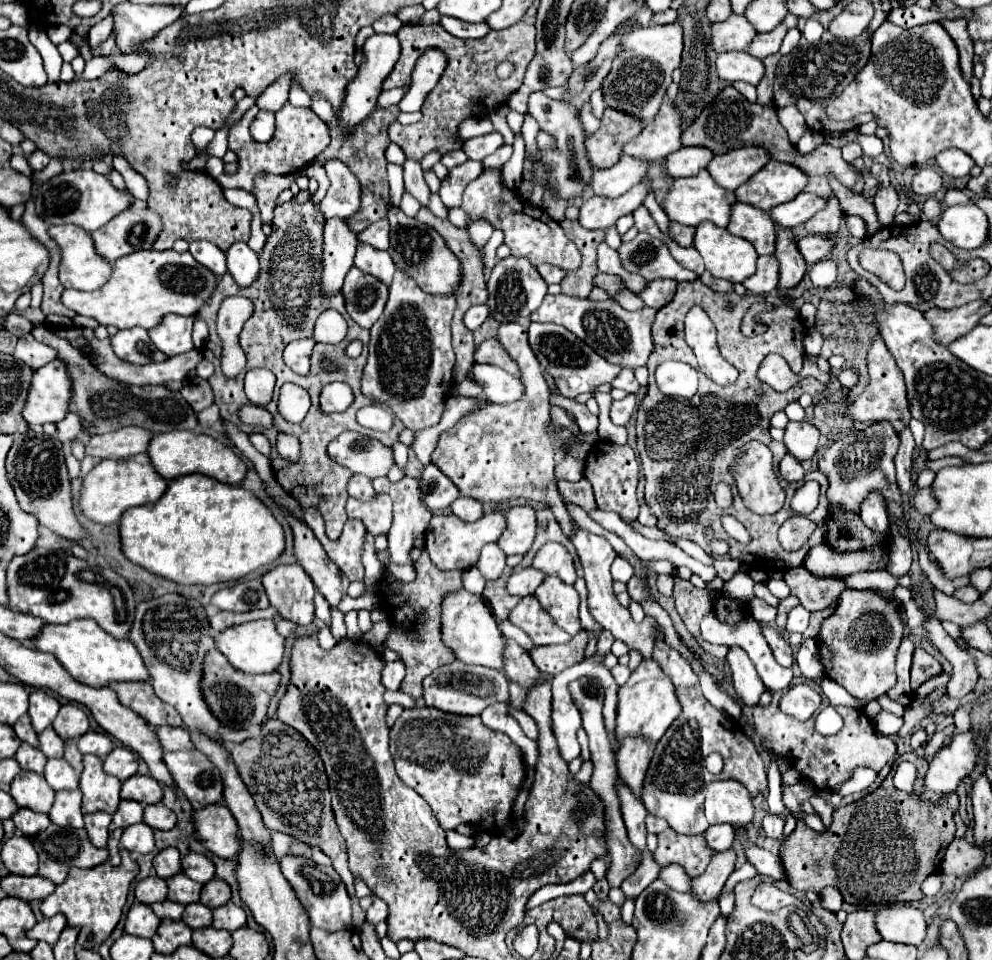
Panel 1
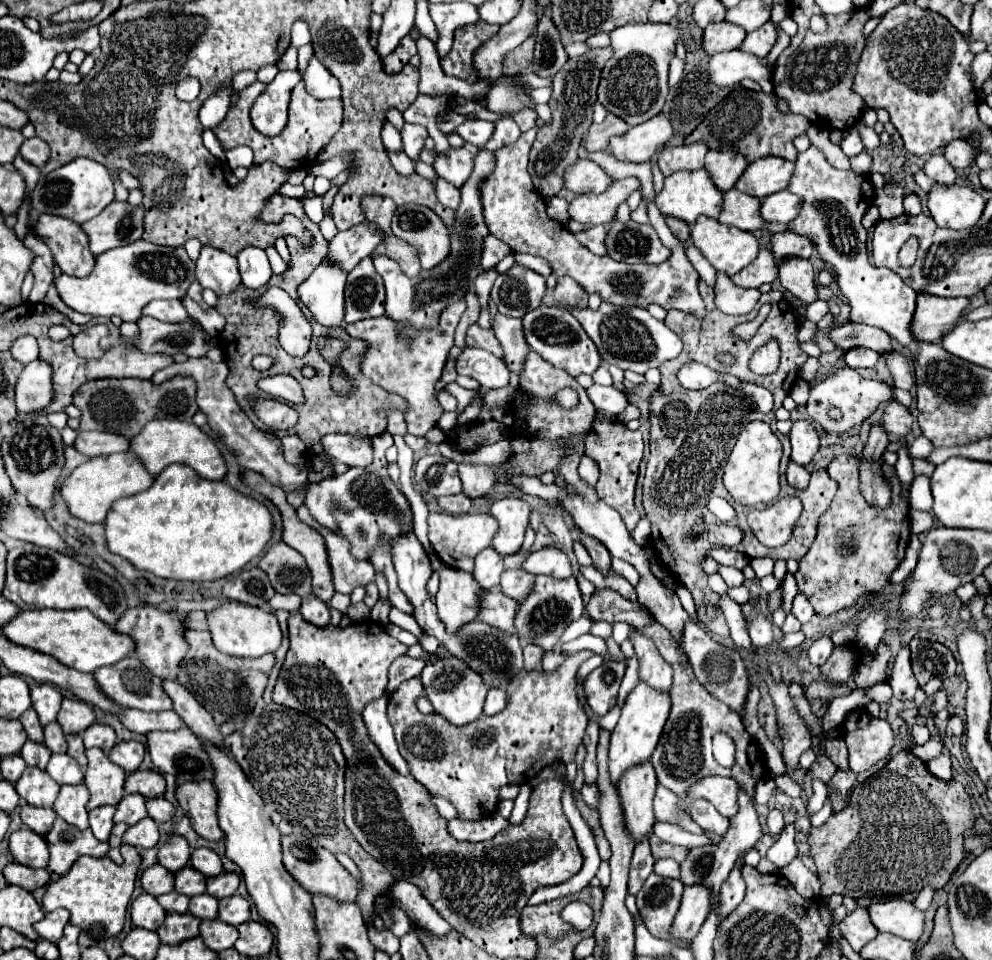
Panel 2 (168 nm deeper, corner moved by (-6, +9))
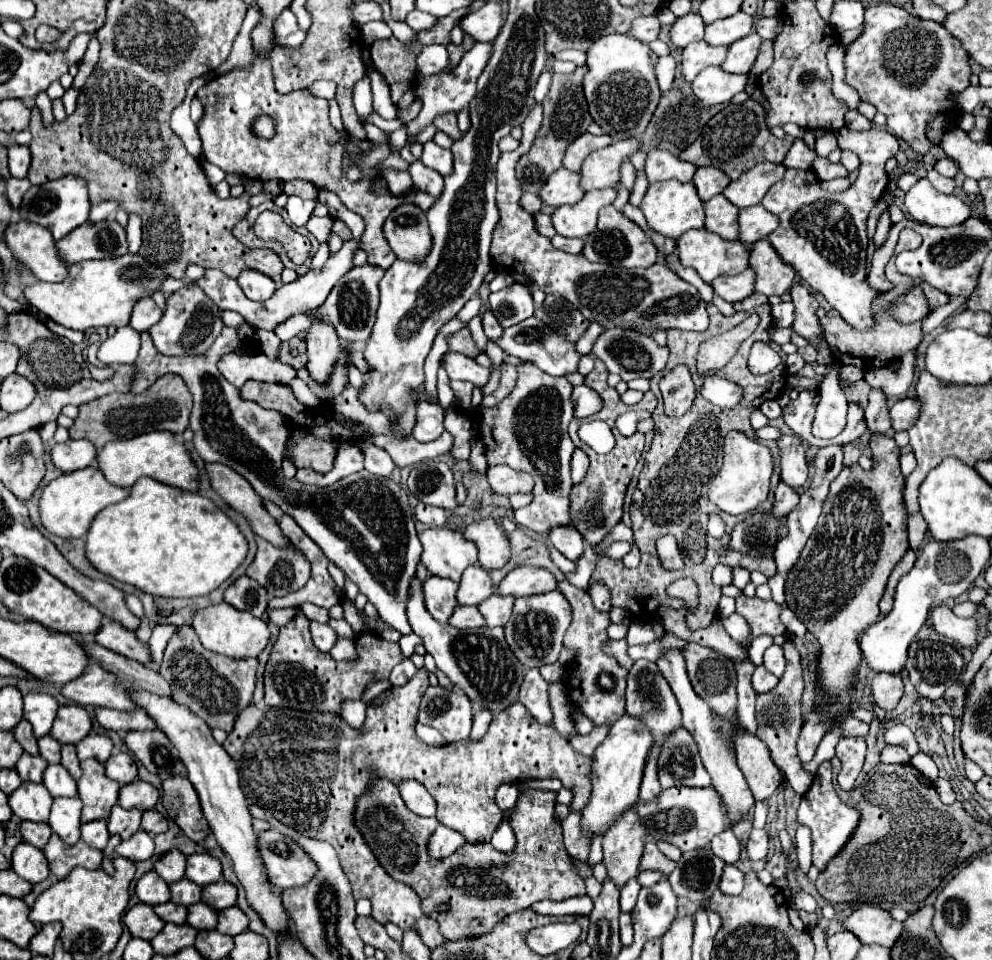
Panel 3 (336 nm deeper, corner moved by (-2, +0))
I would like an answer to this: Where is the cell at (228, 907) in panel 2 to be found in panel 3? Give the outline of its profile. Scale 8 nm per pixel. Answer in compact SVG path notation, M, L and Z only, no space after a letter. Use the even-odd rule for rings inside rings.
M237 905L219 911L219 925L217 925L219 933L235 937L235 935L243 933L247 929L247 925L249 925L249 919Z

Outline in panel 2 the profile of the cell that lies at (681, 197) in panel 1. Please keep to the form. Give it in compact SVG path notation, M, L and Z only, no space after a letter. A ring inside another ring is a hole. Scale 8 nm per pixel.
M703 168L697 172L673 172L665 178L663 190L655 194L655 204L663 216L673 216L687 224L693 224L699 216L717 218L721 192L711 182Z

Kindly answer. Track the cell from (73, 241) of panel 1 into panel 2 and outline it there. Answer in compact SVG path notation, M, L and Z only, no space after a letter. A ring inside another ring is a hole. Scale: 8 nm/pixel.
M39 214L33 232L49 246L63 274L83 278L93 270L95 256L89 252L89 240L79 224L53 214Z

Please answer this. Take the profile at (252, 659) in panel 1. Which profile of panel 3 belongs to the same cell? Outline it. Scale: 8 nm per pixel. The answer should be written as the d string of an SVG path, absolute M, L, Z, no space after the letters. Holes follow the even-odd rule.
M225 601L217 603L217 605L209 605L205 609L199 609L193 619L193 629L197 631L199 641L201 641L201 645L205 645L205 649L233 657L233 659L257 657L267 647L267 643L271 639L269 625L265 621L253 617L251 613L233 609Z

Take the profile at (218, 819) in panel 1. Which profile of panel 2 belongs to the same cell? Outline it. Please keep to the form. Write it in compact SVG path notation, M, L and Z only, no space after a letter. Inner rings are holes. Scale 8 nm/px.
M209 780L197 782L181 782L175 788L175 798L183 808L185 816L189 818L193 830L205 840L221 840L223 832L217 824L215 808L217 808L217 794Z

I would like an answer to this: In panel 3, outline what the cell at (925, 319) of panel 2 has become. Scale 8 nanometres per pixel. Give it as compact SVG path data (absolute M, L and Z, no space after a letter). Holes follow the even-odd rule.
M903 229L901 231L901 237L899 237L899 243L895 247L893 257L887 263L885 267L886 277L893 283L894 287L881 293L877 299L873 301L873 315L877 317L877 323L873 329L869 331L857 331L853 327L849 327L839 315L837 317L829 317L825 315L820 319L820 324L824 332L825 340L827 341L833 356L837 357L837 361L841 365L855 365L859 369L869 369L869 367L885 367L887 363L891 363L893 359L901 359L905 353L913 351L919 347L919 343L923 341L923 323L921 321L915 321L911 325L905 325L905 323L899 323L891 313L887 313L887 308L898 297L906 294L913 286L919 286L919 289L925 293L927 301L929 301L929 307L931 309L937 309L937 307L943 307L949 303L949 297L937 289L933 289L931 285L923 283L920 279L911 278L901 274L895 265L896 256L905 251L905 249L917 249L921 245L921 235L911 231L911 229ZM833 348L836 348L833 351Z

